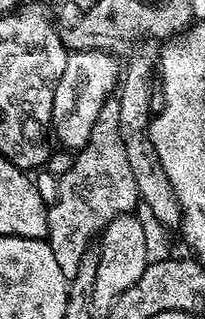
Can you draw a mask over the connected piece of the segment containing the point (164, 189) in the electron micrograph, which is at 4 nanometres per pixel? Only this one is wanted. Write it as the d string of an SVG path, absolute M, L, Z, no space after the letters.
M143 56L130 57L131 65L126 65L125 75L117 89L117 99L121 110L121 142L125 142L125 155L129 157L129 167L133 169L133 178L137 182L137 190L142 203L149 206L157 222L165 226L178 225L181 217L177 196L173 194L173 186L169 186L169 178L165 178L165 170L161 170L161 162L157 158L157 150L153 150L153 142L149 139L151 131L151 95L156 95L157 84L150 80L153 64Z

